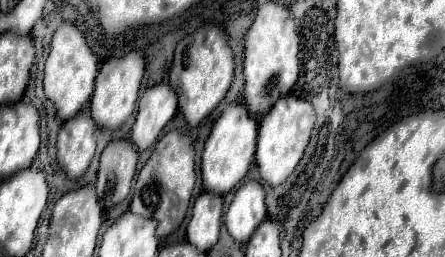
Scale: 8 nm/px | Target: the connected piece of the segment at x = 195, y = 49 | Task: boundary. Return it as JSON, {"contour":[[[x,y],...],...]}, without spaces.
{"contour":[[[216,25],[200,27],[192,35],[192,45],[188,47],[188,51],[176,57],[170,69],[170,85],[180,99],[180,113],[192,127],[204,121],[218,107],[218,103],[230,89],[232,77],[234,77],[234,55],[228,45],[228,37]]]}

